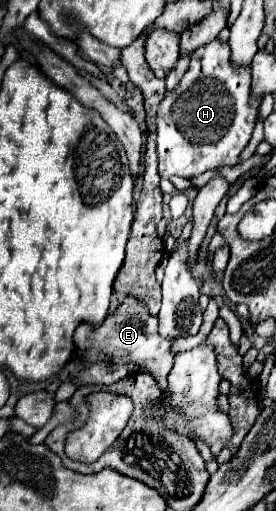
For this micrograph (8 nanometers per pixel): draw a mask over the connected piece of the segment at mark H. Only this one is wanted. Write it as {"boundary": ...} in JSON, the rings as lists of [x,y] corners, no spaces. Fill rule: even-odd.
{"boundary":[[[218,39],[210,41],[208,45],[196,49],[190,59],[190,67],[184,73],[182,81],[174,91],[168,91],[164,101],[158,107],[158,171],[162,179],[178,177],[194,177],[208,169],[216,169],[220,165],[234,167],[240,149],[250,141],[256,113],[258,113],[258,99],[250,97],[250,69],[234,69],[230,65],[230,47],[228,43],[220,43]]]}

